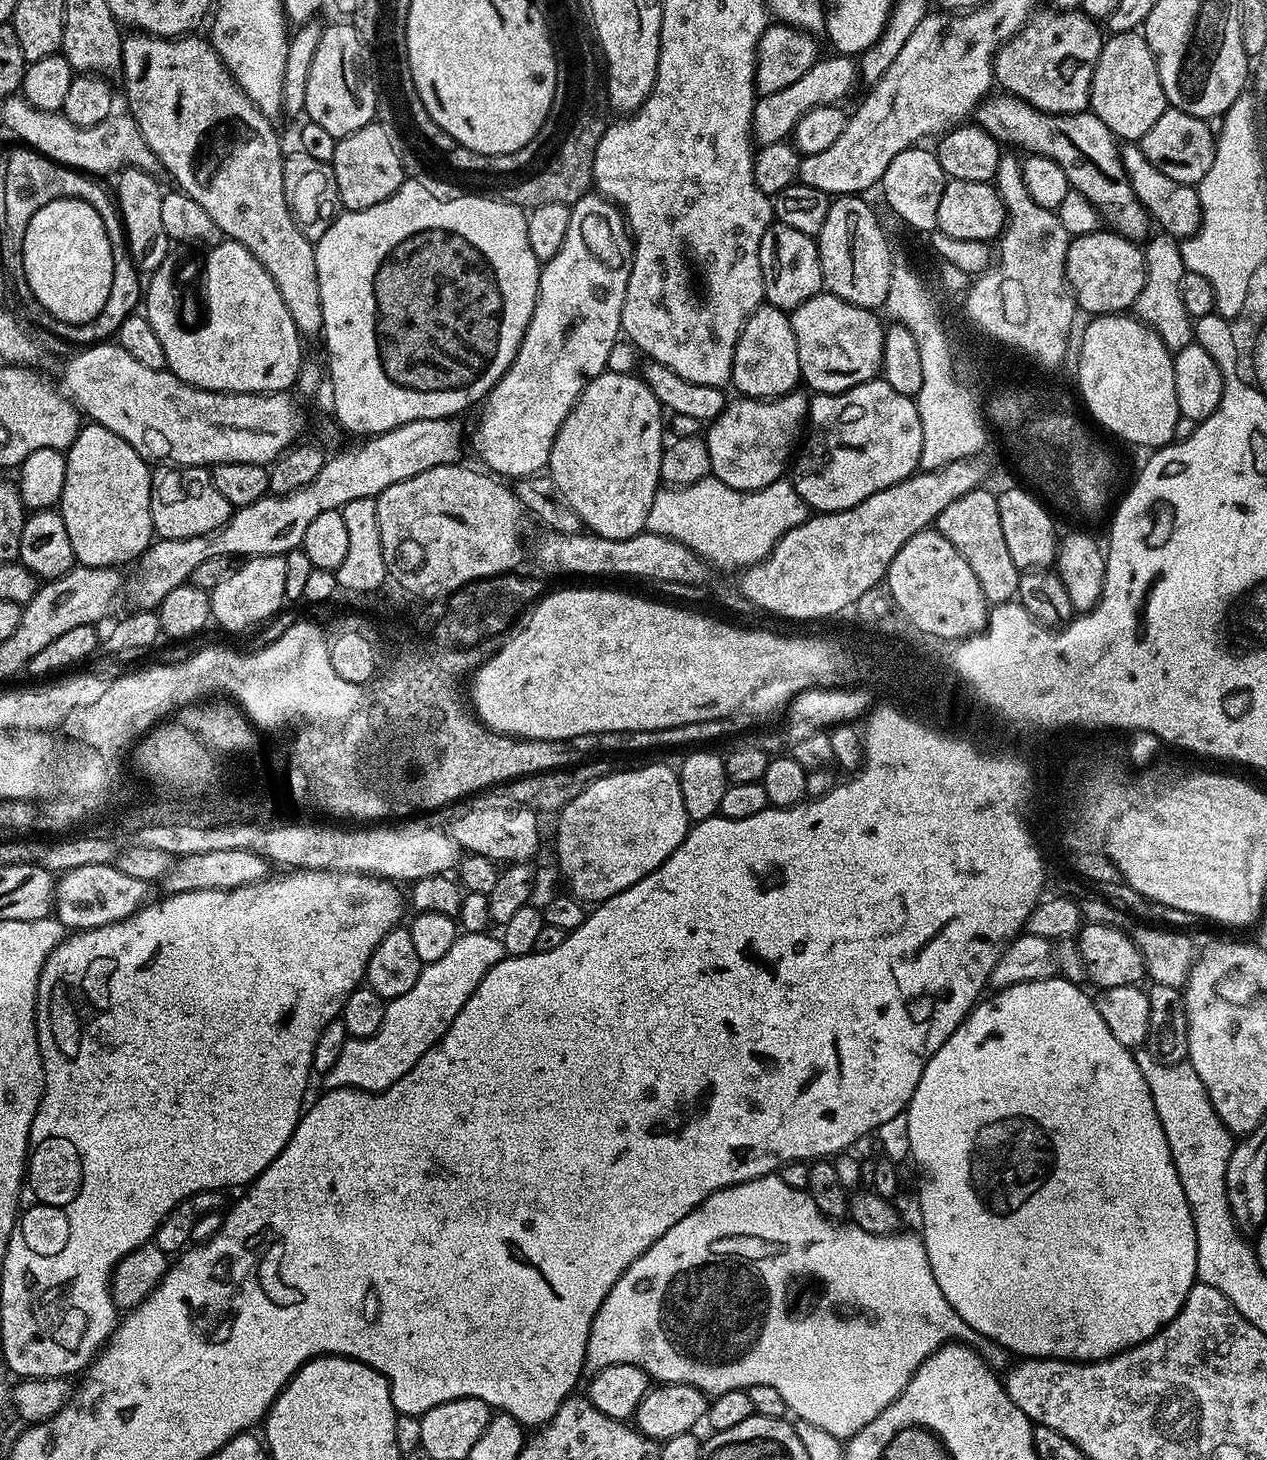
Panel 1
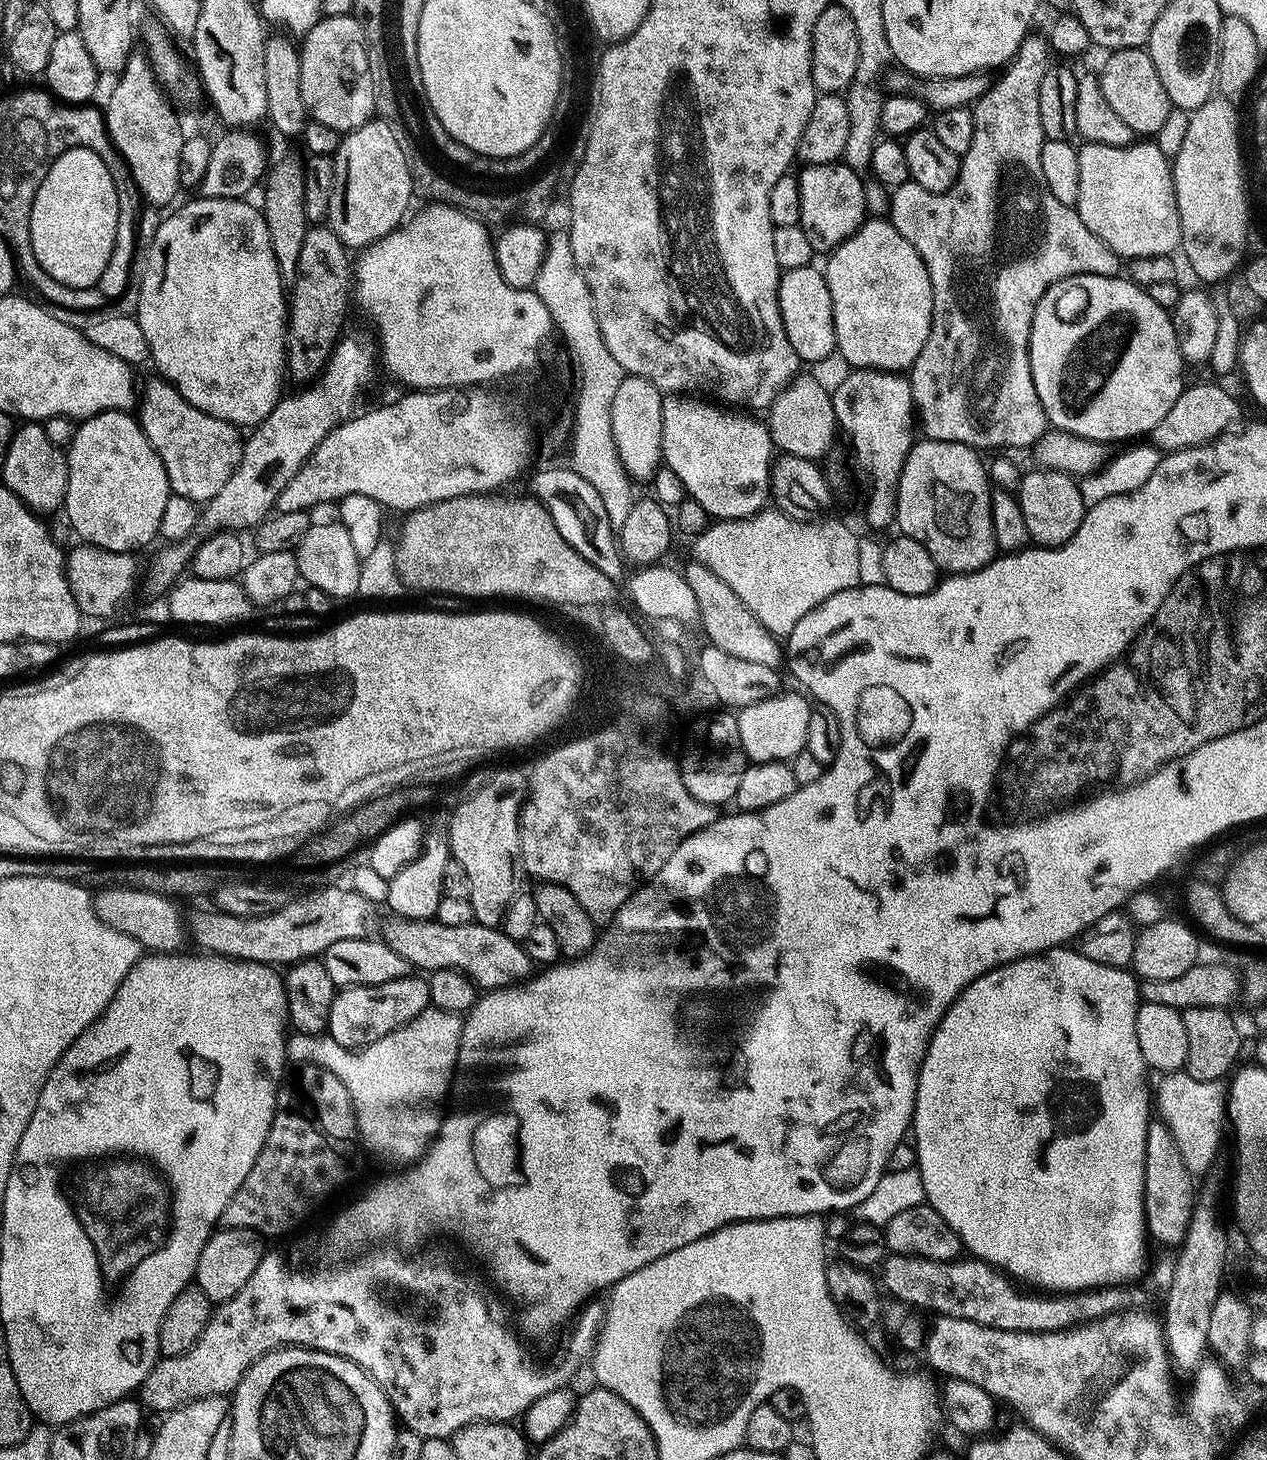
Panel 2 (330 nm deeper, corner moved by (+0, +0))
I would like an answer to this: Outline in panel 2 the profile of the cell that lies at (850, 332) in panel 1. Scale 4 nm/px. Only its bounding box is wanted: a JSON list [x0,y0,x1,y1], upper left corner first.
[778,264,836,364]

